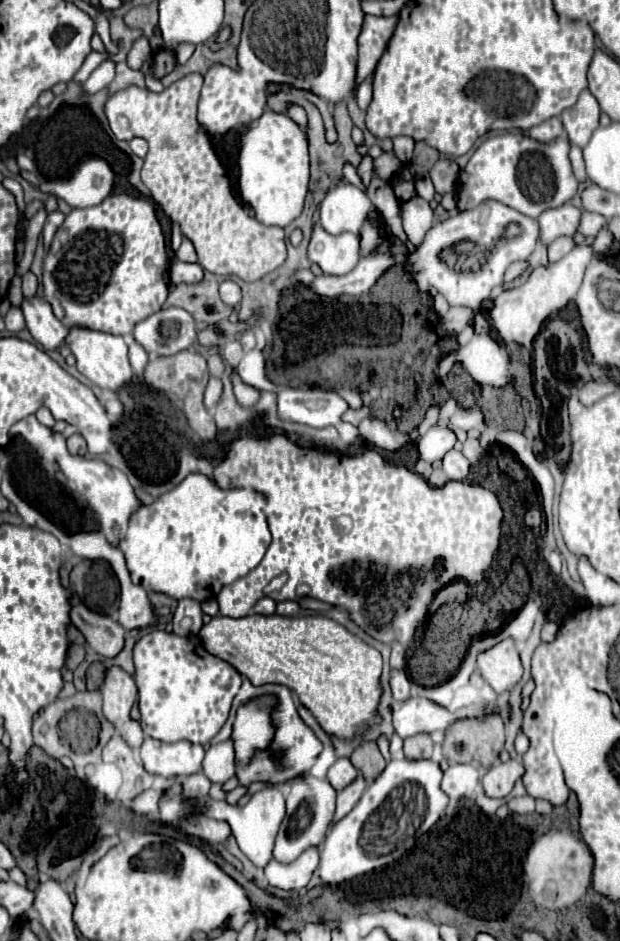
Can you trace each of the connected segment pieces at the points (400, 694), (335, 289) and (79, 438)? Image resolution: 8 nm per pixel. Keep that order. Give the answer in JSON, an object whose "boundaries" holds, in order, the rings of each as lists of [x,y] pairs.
{"boundaries":[[[[391,669],[389,685],[391,685],[391,691],[393,691],[393,699],[395,699],[395,701],[405,701],[405,699],[409,699],[411,681],[407,679],[405,671],[401,671],[401,669]]],[[[381,253],[375,257],[361,257],[357,267],[345,277],[315,277],[313,291],[327,297],[339,295],[363,295],[369,293],[377,279],[389,269],[397,265],[397,257],[391,253]]],[[[75,433],[67,439],[67,447],[73,455],[81,455],[81,457],[87,455],[87,441],[83,441],[83,435],[79,435],[79,433]]]]}

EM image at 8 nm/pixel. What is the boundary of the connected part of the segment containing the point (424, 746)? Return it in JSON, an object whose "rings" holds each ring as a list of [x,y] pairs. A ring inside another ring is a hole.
{"rings":[[[419,733],[415,737],[405,739],[403,751],[407,759],[429,759],[433,753],[433,741],[427,733]]]}

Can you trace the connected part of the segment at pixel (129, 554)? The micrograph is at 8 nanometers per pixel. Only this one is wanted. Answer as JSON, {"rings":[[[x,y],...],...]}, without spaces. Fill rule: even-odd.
{"rings":[[[203,473],[187,475],[175,489],[159,495],[151,505],[141,505],[127,525],[125,535],[119,541],[119,549],[125,555],[127,569],[135,585],[145,587],[147,591],[165,593],[171,599],[191,597],[199,603],[215,599],[223,585],[245,577],[271,545],[271,531],[265,515],[267,499],[245,487],[221,489],[211,477]]]}

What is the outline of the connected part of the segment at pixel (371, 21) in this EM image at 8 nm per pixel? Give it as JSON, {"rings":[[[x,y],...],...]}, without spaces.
{"rings":[[[365,15],[363,31],[359,35],[359,63],[357,63],[357,79],[355,79],[355,89],[351,97],[357,95],[359,85],[375,71],[389,37],[393,35],[397,25],[397,17],[373,17]]]}

